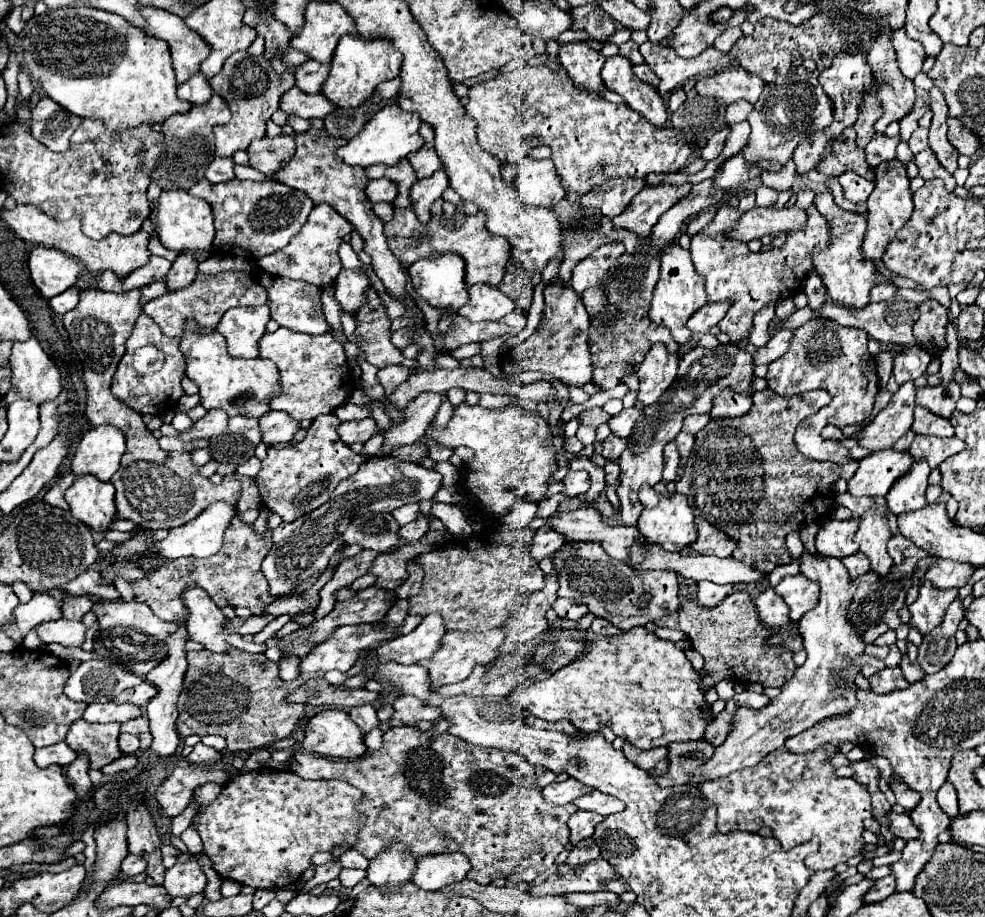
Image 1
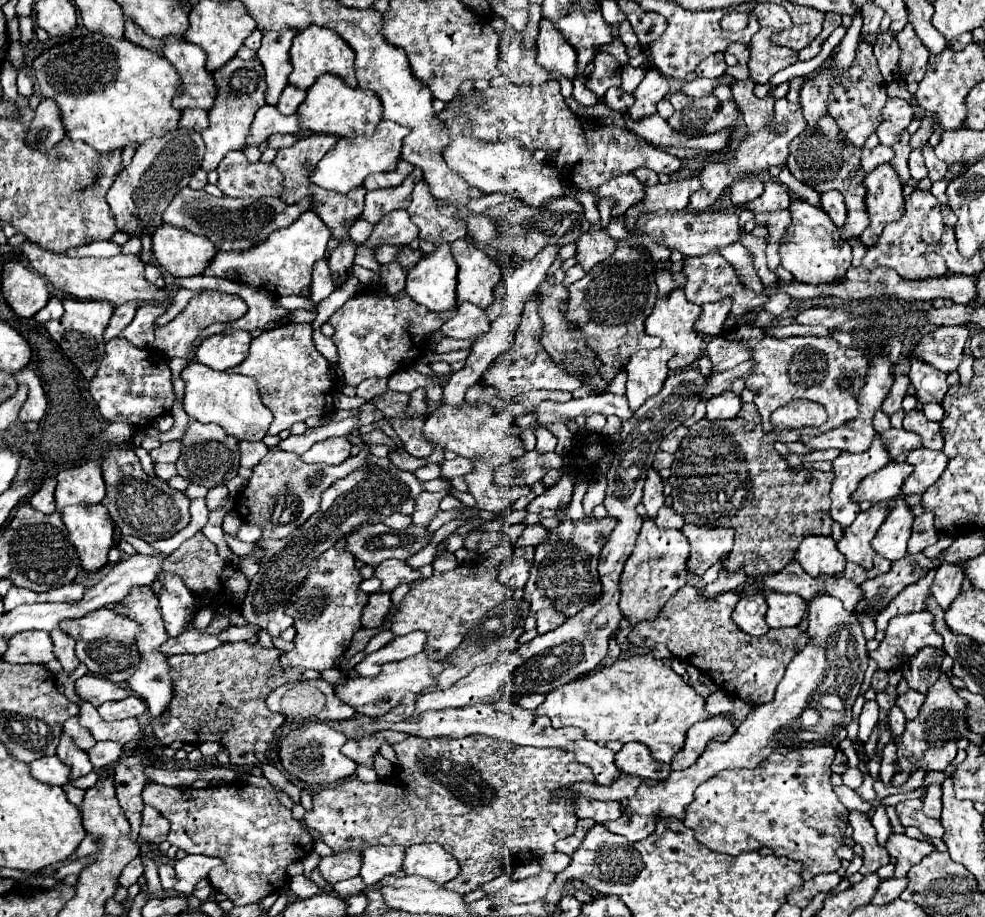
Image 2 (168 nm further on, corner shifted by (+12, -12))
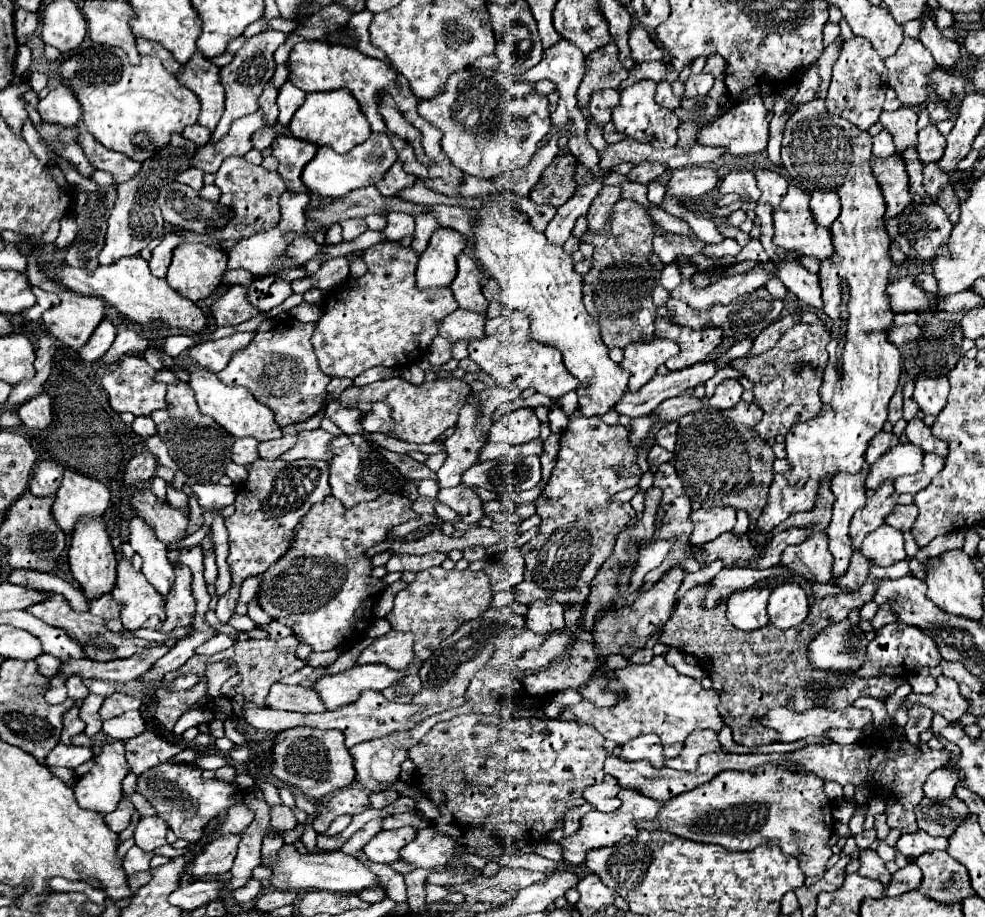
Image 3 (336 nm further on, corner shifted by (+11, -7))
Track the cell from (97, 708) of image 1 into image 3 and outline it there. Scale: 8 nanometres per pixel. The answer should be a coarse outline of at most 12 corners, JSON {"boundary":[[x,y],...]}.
{"boundary":[[140,711],[104,721],[102,731],[128,741],[144,731]]}

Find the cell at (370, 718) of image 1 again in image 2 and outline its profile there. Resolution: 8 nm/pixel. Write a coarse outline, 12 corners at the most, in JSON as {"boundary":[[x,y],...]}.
{"boundary":[[383,730],[347,740],[345,756],[373,768],[383,744],[397,744],[408,734]]}

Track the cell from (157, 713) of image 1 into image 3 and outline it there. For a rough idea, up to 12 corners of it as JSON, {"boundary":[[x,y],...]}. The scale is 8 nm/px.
{"boundary":[[118,561],[112,599],[124,603],[122,625],[138,631],[150,617],[164,621],[160,593]]}

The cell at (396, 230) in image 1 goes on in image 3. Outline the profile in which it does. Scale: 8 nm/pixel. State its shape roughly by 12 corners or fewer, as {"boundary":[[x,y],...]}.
{"boundary":[[458,255],[450,289],[462,309],[486,313],[484,271],[478,261]]}

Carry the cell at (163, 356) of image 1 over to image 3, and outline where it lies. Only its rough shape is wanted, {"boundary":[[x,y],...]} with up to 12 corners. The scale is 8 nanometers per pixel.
{"boundary":[[142,355],[106,367],[100,385],[116,413],[166,409],[168,385]]}

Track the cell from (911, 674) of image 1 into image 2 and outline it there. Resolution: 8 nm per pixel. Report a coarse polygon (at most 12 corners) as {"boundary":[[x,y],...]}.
{"boundary":[[909,690],[897,698],[907,720],[919,714],[923,694]]}

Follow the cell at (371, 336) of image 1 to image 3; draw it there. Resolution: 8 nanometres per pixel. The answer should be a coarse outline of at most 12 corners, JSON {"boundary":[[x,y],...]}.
{"boundary":[[400,241],[326,295],[312,345],[328,377],[418,363],[452,291],[418,289]]}

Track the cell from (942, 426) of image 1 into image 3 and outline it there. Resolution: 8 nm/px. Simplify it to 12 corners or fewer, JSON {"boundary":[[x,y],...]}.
{"boundary":[[878,433],[866,451],[866,463],[878,461],[900,443],[894,433]]}

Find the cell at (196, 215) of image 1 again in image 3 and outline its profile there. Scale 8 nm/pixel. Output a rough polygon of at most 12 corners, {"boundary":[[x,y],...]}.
{"boundary":[[184,243],[168,283],[190,301],[208,297],[226,271],[222,249]]}

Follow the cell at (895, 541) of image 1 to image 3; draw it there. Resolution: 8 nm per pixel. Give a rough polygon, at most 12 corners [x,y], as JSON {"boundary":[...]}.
{"boundary":[[854,551],[848,571],[838,577],[844,589],[868,579],[872,561]]}

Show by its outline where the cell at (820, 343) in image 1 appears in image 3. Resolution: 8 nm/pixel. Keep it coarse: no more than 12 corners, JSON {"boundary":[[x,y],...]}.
{"boundary":[[800,323],[732,369],[762,439],[822,413],[828,327]]}

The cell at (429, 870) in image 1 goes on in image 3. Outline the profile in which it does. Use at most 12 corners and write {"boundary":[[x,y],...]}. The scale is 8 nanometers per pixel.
{"boundary":[[426,827],[400,849],[416,869],[440,869],[454,841]]}

